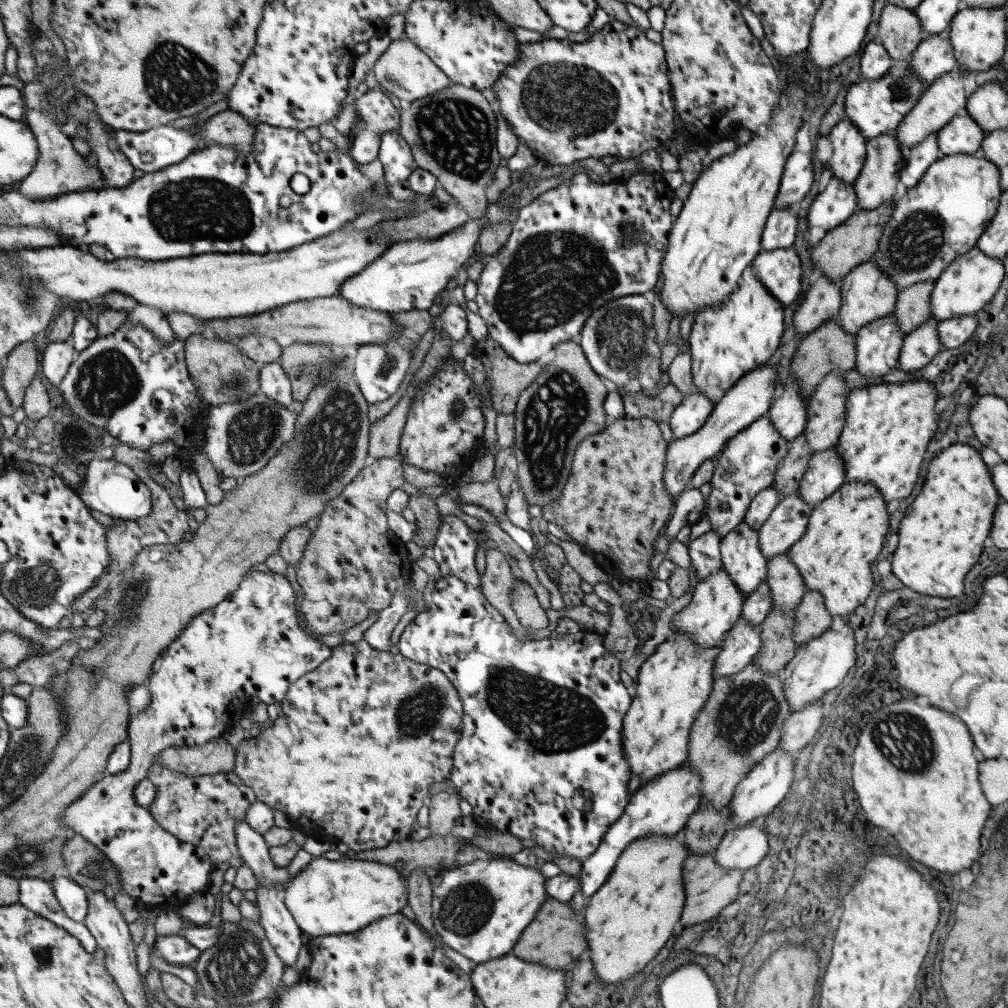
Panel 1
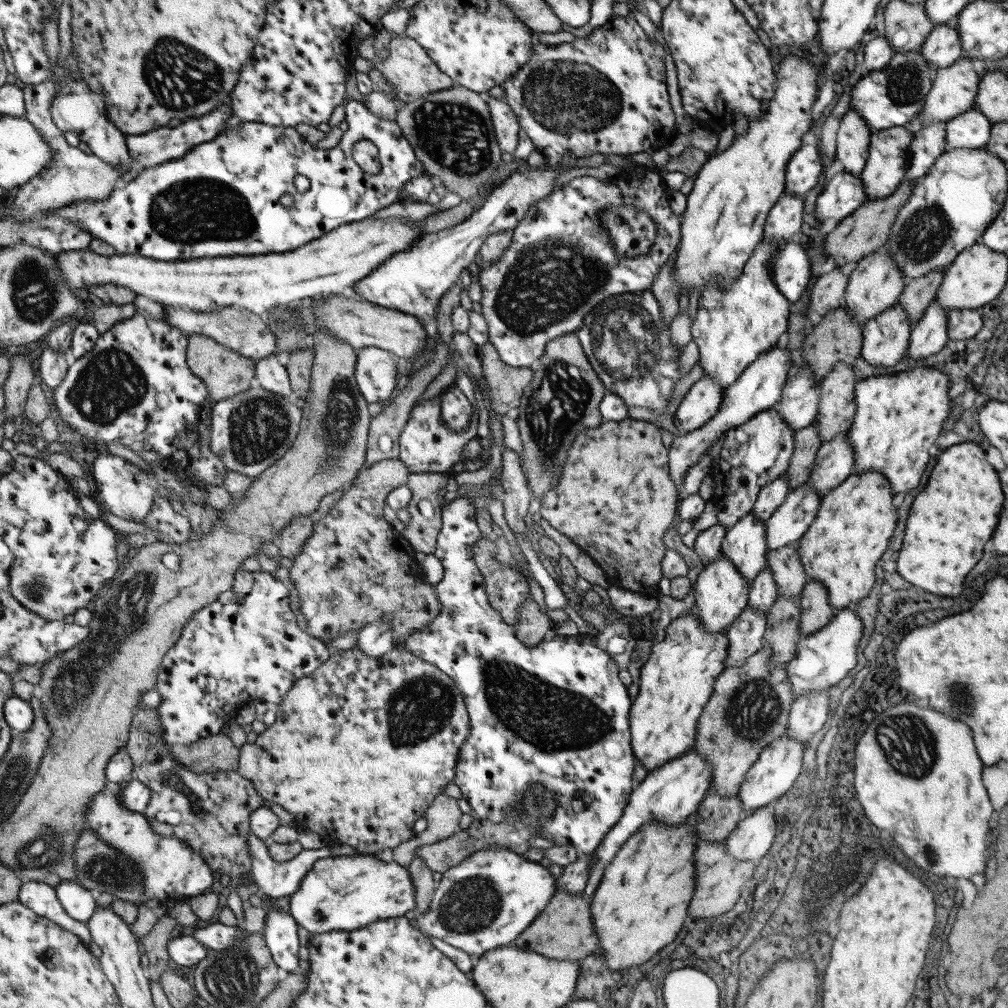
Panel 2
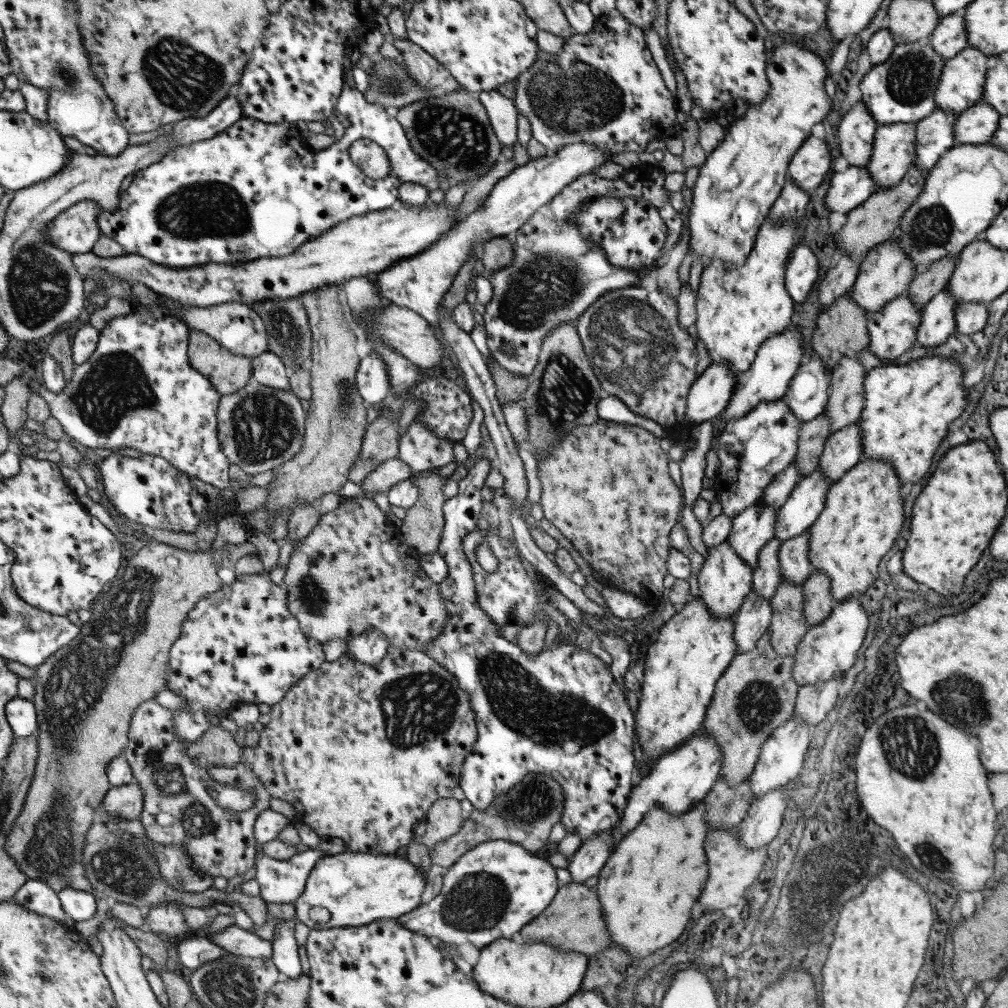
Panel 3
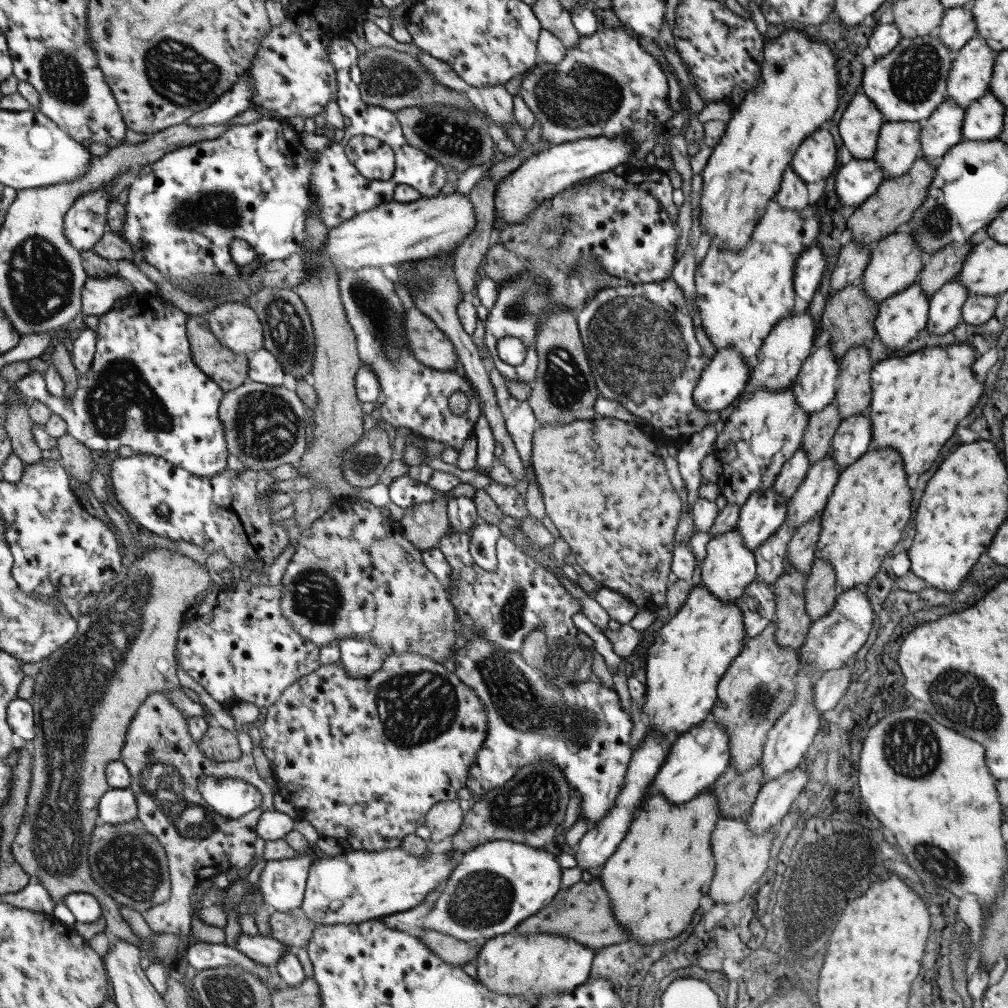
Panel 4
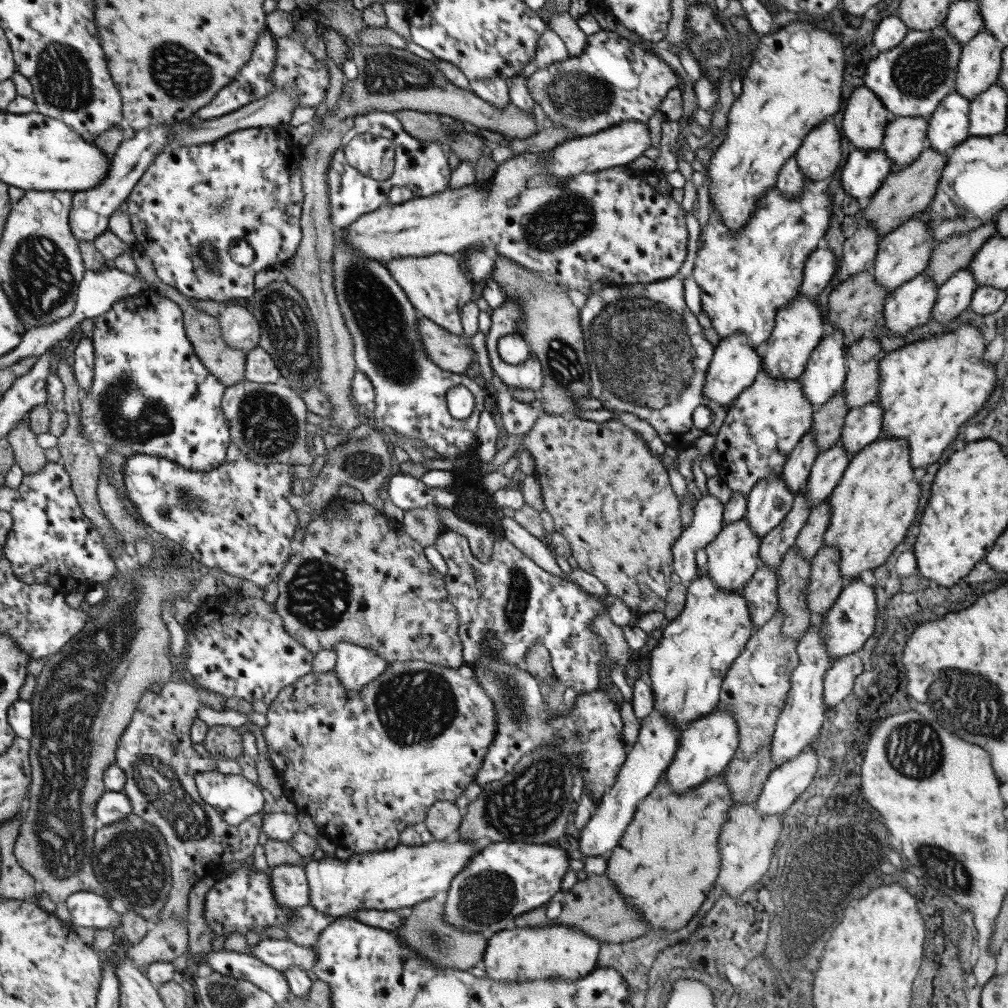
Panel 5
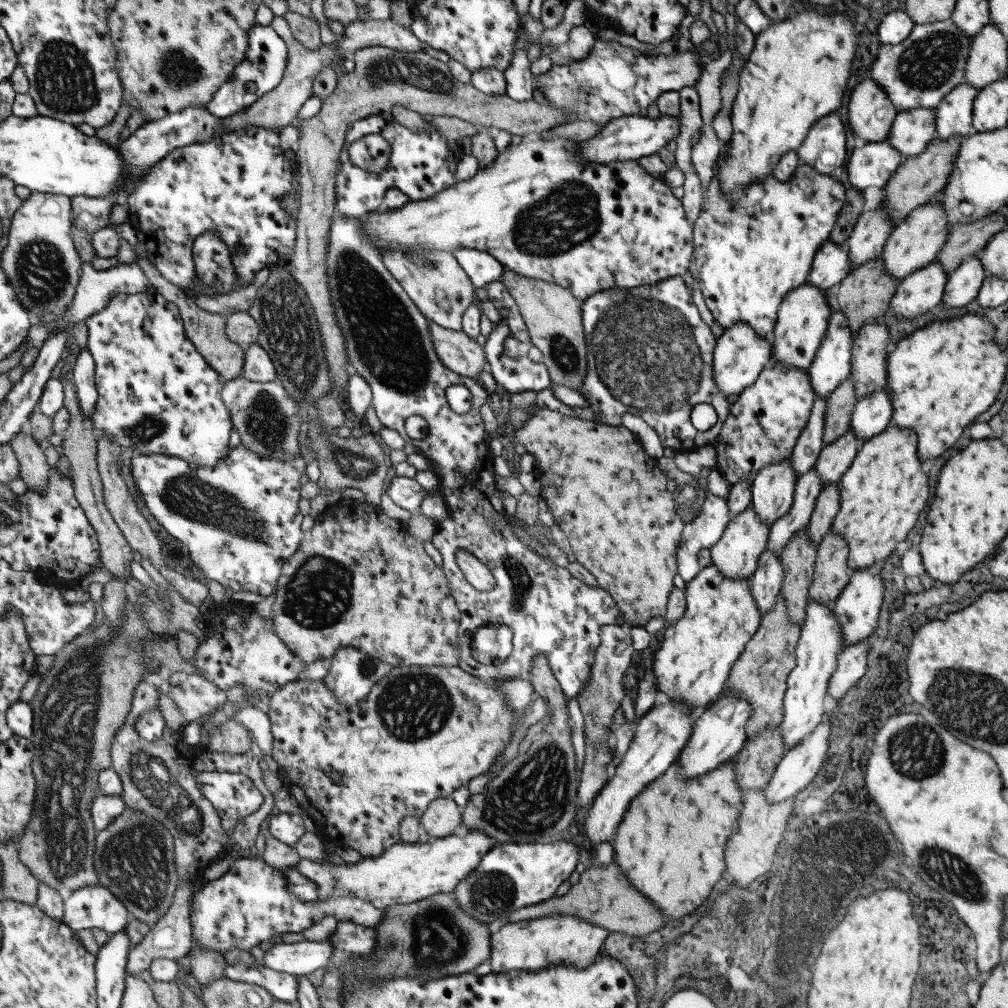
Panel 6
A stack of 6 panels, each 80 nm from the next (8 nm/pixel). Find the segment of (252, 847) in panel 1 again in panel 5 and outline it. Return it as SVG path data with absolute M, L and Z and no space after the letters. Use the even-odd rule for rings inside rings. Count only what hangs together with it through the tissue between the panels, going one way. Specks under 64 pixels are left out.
M305 861L271 867L268 877L277 904L287 908L299 908L308 904L308 884L304 866Z

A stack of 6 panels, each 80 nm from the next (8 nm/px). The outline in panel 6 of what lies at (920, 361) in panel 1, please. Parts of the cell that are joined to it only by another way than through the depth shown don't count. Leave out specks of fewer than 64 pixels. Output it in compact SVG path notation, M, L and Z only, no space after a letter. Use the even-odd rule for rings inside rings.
M976 255L960 262L959 266L947 275L939 302L940 306L942 308L961 308L977 296L987 272L983 270Z

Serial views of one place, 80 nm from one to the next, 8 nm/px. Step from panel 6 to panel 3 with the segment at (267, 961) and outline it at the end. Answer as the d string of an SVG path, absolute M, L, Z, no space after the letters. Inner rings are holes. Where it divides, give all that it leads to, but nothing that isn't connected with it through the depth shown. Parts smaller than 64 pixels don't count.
M229 925L216 933L205 936L209 942L222 948L227 953L233 953L240 958L269 959L271 954L270 941L255 936L252 932L245 931L236 925Z

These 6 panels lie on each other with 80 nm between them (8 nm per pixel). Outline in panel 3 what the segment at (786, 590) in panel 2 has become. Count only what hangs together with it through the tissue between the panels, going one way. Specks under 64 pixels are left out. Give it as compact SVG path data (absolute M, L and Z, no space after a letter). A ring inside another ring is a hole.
M808 528L799 536L781 542L777 549L781 580L789 581L793 585L802 585L811 574L808 542Z

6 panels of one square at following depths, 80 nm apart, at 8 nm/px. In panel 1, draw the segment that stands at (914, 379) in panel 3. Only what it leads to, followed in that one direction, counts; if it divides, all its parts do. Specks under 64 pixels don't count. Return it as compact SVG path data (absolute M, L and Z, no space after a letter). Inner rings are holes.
M924 378L904 383L867 384L848 391L845 420L835 444L843 463L844 482L870 482L884 502L905 498L917 482L927 443L934 439L938 414L933 413L933 406L937 399L931 381Z

